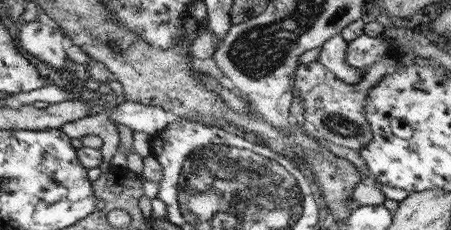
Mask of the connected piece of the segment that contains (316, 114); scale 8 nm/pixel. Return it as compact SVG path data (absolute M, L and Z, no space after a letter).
M394 56L381 58L367 68L366 74L359 82L348 85L334 77L333 73L318 63L317 60L304 65L299 64L295 70L296 75L291 96L300 98L305 123L313 133L323 140L337 144L337 146L345 146L345 148L357 151L365 146L372 137L363 108L365 96L369 89L376 85L384 75L391 75L395 69Z

